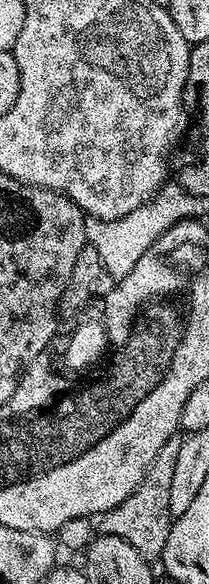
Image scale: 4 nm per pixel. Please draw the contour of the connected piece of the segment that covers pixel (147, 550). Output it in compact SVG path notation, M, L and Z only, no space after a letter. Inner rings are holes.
M179 435L172 436L166 442L166 446L158 450L154 462L146 470L142 482L138 482L130 498L118 502L118 506L103 513L98 520L98 528L103 535L117 536L130 542L130 546L134 546L134 550L138 550L138 554L142 554L149 562L159 561L163 557L166 538L170 538L174 519L170 514L170 485L174 475L174 462L178 459L180 442Z

